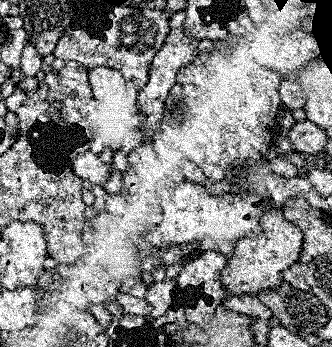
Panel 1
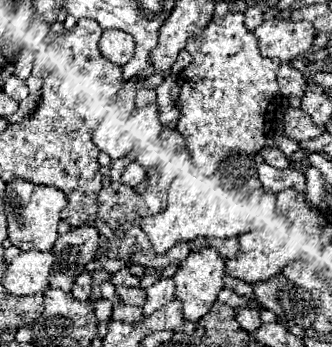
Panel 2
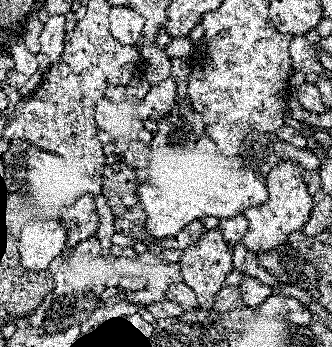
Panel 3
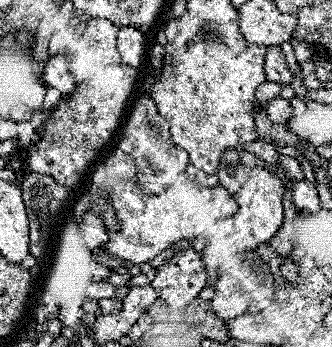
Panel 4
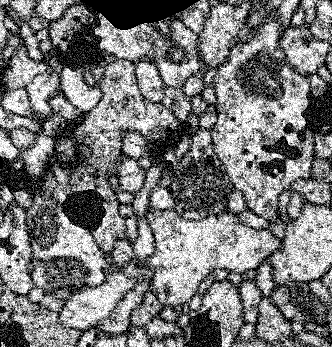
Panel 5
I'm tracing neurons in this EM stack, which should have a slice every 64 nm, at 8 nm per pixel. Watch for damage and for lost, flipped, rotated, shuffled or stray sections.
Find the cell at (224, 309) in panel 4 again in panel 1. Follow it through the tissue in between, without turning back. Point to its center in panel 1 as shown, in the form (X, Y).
(260, 328)

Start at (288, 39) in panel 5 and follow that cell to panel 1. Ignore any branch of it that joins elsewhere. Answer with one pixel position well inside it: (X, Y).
(283, 53)

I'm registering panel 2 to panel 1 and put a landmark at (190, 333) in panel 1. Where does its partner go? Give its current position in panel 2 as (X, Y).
(187, 326)

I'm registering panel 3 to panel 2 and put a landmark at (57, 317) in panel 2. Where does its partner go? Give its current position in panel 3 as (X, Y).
(67, 292)

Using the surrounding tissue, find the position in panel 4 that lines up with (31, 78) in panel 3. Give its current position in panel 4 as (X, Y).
(36, 111)

